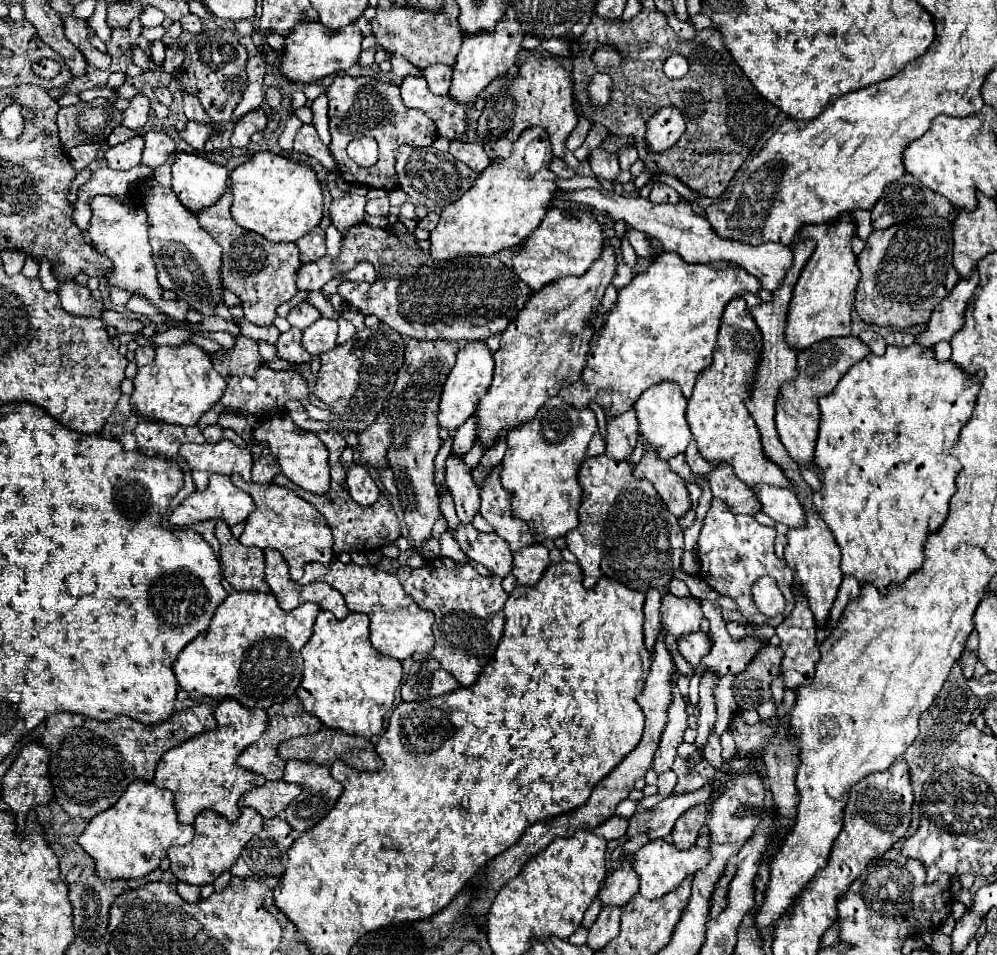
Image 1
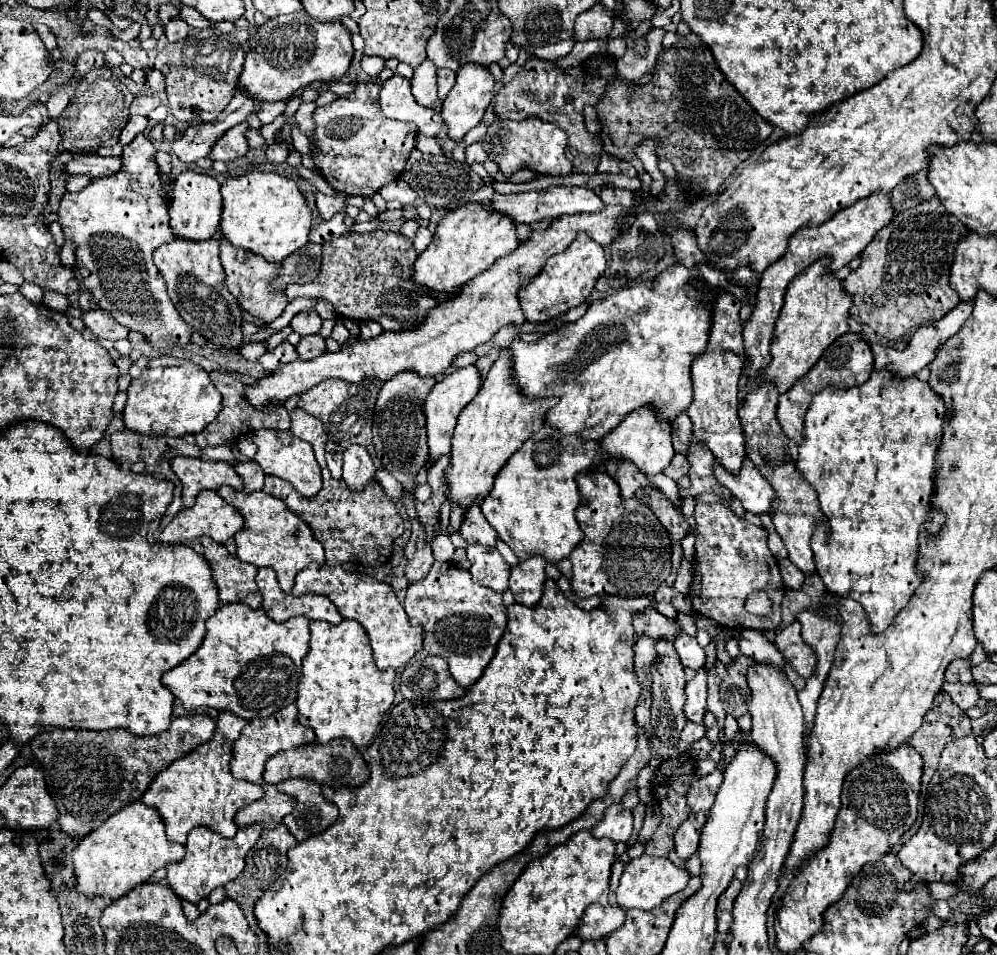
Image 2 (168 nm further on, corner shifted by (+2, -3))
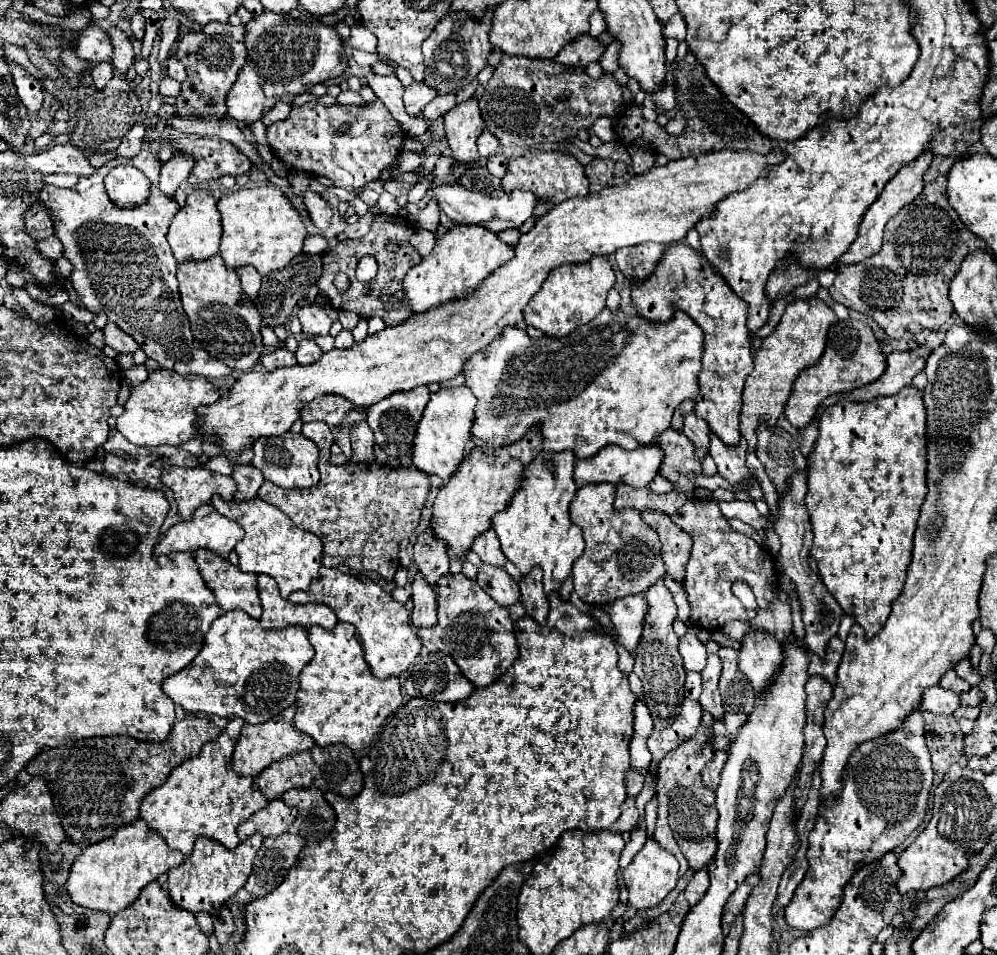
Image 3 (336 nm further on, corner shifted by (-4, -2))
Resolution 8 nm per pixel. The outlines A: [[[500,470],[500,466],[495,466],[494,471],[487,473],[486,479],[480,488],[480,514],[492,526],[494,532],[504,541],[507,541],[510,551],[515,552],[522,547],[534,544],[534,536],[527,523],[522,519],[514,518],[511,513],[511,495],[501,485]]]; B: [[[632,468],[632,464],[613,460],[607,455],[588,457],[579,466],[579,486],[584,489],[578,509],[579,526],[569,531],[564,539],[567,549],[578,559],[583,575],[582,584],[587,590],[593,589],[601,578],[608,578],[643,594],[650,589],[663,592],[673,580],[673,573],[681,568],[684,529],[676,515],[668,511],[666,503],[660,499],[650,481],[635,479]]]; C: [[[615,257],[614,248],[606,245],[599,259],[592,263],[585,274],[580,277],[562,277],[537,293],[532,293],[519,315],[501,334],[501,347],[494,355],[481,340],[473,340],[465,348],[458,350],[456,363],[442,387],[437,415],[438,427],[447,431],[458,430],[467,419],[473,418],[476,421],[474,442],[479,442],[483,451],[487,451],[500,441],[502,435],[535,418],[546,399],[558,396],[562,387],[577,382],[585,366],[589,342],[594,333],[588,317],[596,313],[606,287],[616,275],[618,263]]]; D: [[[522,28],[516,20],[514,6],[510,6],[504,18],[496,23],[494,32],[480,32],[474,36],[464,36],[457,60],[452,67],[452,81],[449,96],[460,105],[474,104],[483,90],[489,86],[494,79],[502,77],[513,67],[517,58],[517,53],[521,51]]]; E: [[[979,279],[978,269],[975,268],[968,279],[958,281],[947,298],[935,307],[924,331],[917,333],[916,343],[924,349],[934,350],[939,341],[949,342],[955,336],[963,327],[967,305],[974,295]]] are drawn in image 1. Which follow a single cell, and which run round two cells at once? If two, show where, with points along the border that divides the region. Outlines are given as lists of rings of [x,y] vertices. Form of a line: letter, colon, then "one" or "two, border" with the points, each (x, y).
A: one
B: one
C: two, border (493, 355), (493, 371), (490, 384), (476, 402), (472, 417)
D: one
E: one

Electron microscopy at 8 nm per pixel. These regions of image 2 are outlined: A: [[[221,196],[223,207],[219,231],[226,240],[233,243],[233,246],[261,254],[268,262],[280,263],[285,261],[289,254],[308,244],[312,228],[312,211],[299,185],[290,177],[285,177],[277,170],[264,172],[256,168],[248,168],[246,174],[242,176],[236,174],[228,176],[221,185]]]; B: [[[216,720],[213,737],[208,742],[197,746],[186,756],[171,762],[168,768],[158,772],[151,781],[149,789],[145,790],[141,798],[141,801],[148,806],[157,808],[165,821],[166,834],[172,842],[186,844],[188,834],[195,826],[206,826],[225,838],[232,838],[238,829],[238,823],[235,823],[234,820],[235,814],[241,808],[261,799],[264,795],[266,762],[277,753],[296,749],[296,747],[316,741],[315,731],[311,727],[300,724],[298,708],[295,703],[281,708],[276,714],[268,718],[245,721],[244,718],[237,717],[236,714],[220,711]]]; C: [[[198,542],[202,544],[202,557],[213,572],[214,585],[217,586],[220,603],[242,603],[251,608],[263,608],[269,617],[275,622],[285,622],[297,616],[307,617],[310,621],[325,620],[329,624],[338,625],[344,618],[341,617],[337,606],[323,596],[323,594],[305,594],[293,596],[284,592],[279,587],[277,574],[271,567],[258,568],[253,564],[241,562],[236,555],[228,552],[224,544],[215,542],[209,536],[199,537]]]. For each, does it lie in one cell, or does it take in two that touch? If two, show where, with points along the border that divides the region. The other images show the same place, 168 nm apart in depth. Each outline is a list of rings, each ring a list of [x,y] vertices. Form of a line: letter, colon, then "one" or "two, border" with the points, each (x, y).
A: one
B: two, border (247, 721), (233, 744), (229, 768), (235, 777), (262, 786)
C: two, border (258, 568), (254, 582), (262, 598), (262, 607)

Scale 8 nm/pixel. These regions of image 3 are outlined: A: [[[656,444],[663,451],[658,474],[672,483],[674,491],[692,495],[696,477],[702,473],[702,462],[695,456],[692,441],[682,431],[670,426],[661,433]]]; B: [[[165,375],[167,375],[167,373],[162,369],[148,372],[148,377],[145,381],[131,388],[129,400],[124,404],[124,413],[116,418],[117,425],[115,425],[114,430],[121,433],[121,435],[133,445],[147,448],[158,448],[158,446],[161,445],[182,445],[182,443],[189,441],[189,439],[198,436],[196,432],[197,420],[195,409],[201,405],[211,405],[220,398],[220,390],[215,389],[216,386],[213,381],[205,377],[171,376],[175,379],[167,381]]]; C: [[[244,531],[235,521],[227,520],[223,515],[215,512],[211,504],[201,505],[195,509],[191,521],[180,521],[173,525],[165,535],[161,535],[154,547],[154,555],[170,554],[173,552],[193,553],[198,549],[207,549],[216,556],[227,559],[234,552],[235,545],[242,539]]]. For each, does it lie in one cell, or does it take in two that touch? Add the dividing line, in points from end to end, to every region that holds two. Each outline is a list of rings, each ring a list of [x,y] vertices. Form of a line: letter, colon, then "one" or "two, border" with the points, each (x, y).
A: one
B: one
C: one

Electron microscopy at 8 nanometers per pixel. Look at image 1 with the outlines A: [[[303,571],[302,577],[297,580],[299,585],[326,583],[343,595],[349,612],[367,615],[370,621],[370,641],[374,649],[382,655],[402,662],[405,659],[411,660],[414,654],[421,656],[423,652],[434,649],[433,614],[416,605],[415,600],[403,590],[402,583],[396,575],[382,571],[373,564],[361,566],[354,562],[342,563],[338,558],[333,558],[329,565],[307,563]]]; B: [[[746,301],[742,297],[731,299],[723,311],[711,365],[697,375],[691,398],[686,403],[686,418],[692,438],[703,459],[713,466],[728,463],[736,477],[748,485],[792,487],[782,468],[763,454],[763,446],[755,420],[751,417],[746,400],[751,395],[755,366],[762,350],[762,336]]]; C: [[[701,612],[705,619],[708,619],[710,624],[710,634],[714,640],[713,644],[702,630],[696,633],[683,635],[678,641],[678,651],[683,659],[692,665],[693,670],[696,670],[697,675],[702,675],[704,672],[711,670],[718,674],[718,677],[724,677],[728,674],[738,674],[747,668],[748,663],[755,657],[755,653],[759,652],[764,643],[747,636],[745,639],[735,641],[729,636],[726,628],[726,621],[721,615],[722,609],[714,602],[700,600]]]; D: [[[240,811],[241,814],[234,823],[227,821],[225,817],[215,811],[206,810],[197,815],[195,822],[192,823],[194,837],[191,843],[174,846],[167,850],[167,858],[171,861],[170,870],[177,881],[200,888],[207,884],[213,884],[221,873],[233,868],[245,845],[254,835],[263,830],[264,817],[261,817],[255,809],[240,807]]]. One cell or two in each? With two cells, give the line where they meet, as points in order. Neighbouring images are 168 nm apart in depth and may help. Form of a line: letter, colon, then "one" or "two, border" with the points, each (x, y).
A: one
B: one
C: two, border (712, 645), (698, 663), (696, 669)
D: one

